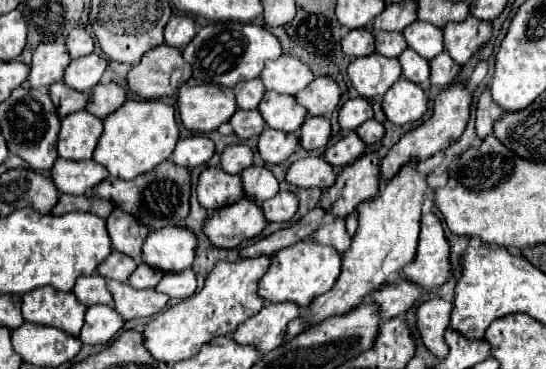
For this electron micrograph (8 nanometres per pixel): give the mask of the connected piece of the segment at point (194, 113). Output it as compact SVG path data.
M211 84L179 88L179 116L185 128L193 132L213 132L221 124L229 122L237 110L235 94L231 88L219 88Z

